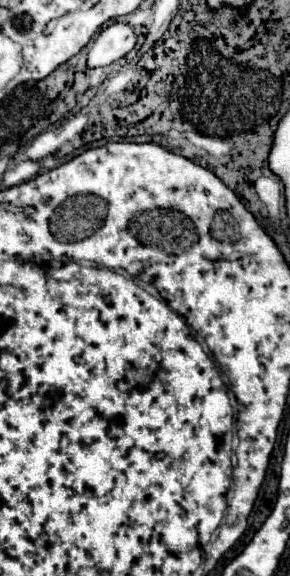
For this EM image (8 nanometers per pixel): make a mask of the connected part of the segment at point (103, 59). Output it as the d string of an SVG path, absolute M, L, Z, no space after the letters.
M112 23L100 31L88 51L88 67L104 67L122 59L136 45L136 31L128 23Z

